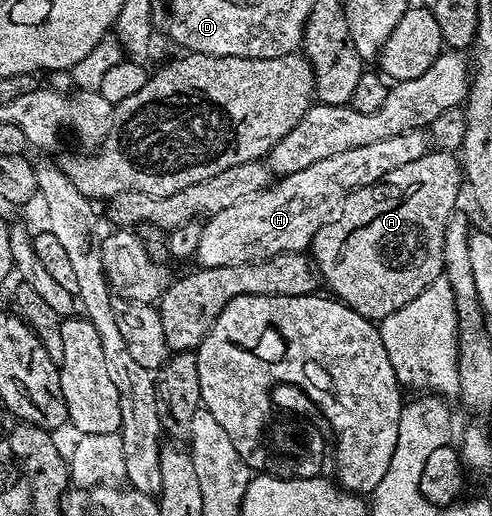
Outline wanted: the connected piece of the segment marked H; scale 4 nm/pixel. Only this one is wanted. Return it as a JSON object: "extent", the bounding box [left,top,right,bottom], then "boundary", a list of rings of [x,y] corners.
{"extent":[194,131,429,268],"boundary":[[[422,131],[406,132],[393,138],[381,138],[381,142],[372,142],[369,146],[357,146],[357,150],[345,150],[345,154],[333,154],[333,158],[313,162],[313,166],[305,166],[305,170],[297,170],[297,174],[276,179],[262,192],[241,198],[233,203],[233,206],[206,217],[194,259],[199,260],[198,263],[204,268],[216,268],[254,264],[257,260],[268,260],[271,256],[279,256],[283,252],[303,252],[310,249],[311,239],[315,237],[319,227],[335,215],[349,193],[367,184],[376,184],[385,178],[385,174],[397,170],[397,166],[417,162],[417,158],[424,156],[428,150],[429,140]]]}

